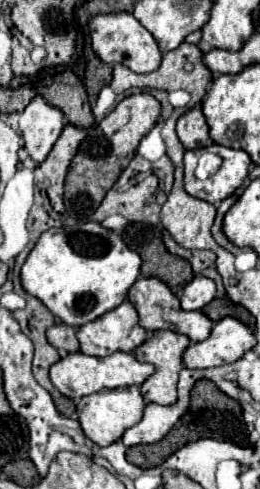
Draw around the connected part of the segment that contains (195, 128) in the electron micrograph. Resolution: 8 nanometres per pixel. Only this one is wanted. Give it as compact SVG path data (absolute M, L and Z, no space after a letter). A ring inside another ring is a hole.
M189 109L185 115L179 117L177 137L181 139L185 149L201 149L213 143L209 139L209 127L205 123L201 109Z

